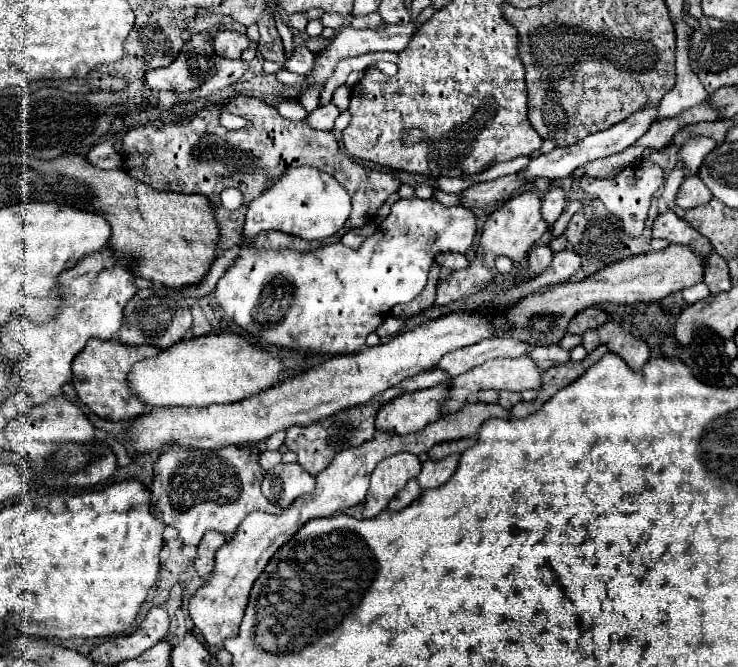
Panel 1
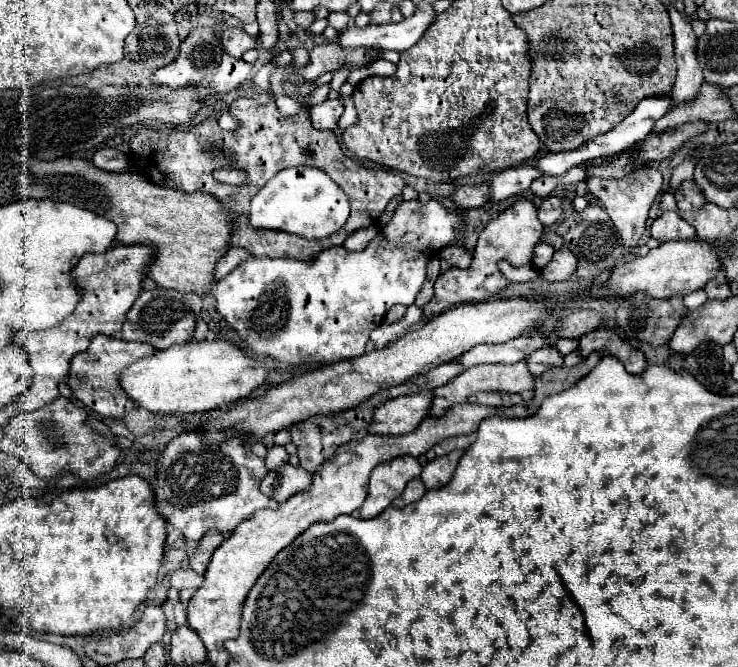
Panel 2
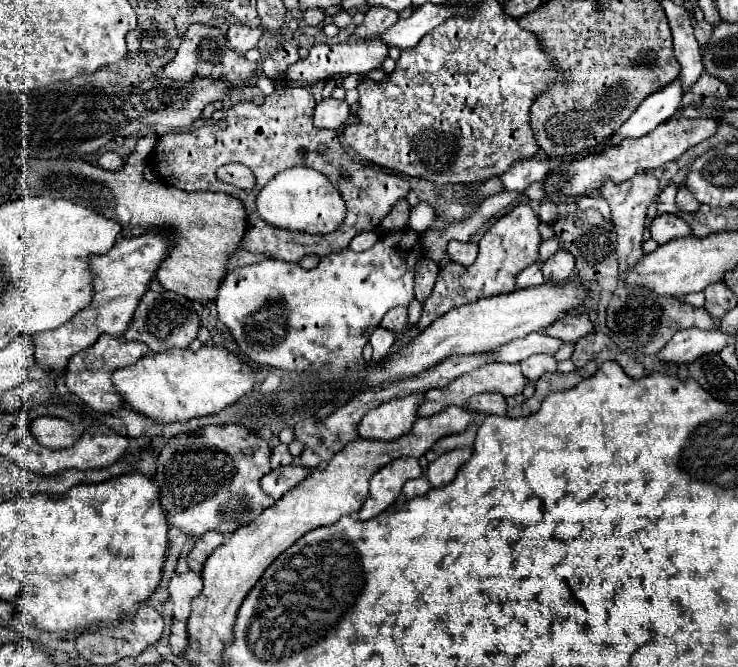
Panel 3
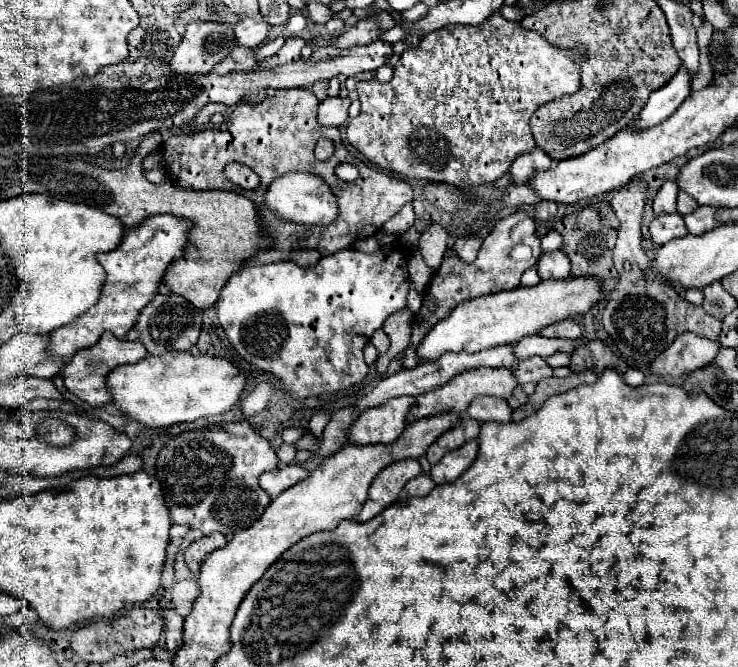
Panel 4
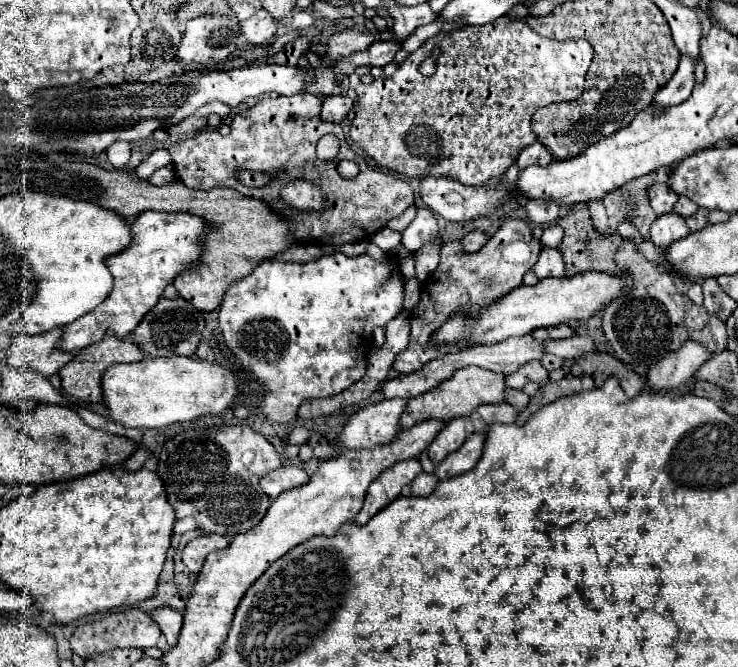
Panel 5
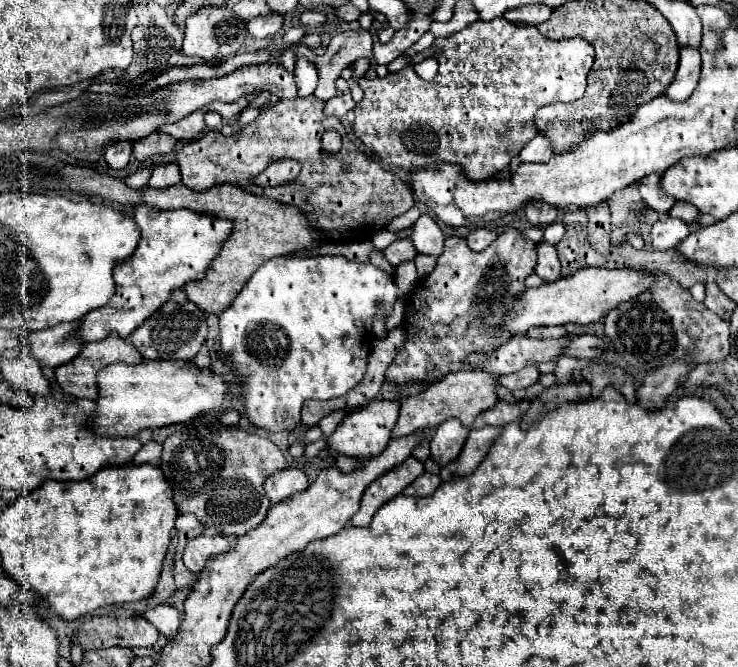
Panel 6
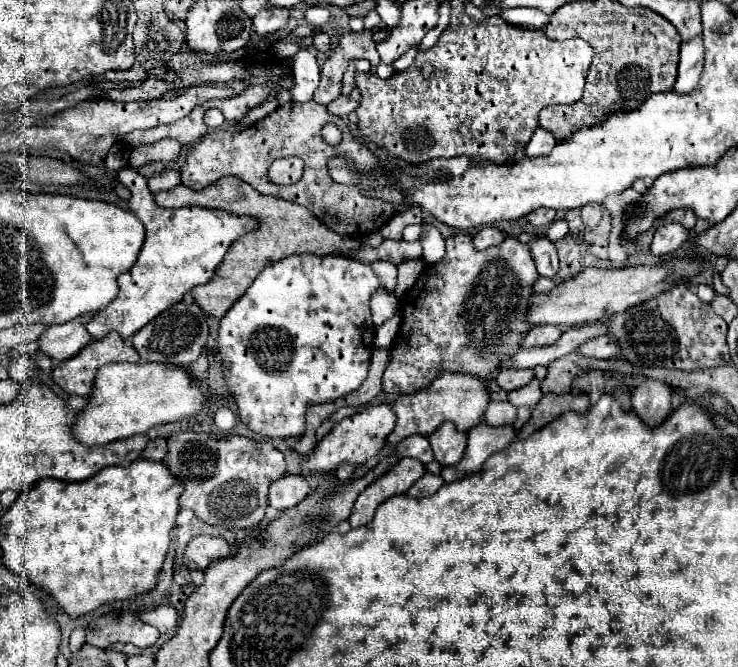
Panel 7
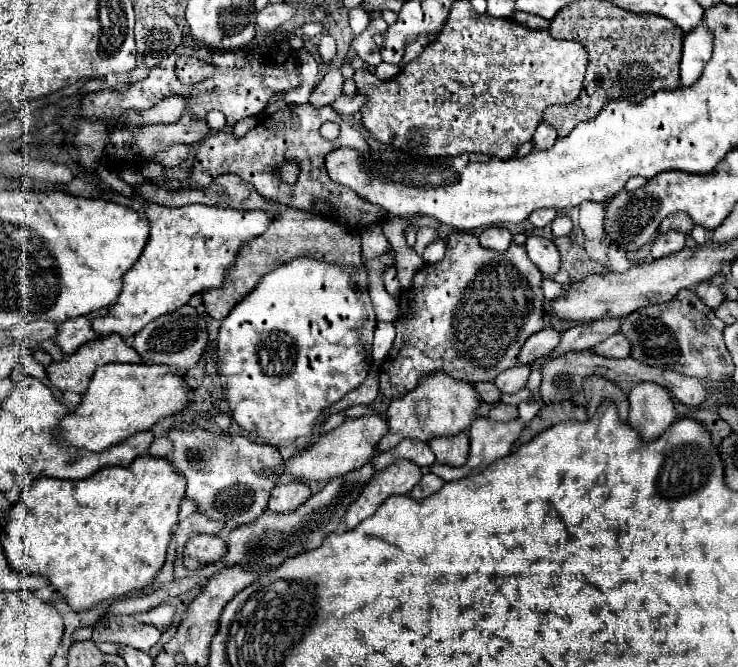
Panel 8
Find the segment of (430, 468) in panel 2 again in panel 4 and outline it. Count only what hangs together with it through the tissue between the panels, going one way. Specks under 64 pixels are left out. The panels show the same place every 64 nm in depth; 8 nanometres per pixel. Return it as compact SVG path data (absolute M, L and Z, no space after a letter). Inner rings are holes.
M472 440L472 442L466 442L462 448L444 454L444 458L438 464L434 464L430 470L434 484L438 486L438 484L454 482L474 462L476 452L478 452L478 442Z

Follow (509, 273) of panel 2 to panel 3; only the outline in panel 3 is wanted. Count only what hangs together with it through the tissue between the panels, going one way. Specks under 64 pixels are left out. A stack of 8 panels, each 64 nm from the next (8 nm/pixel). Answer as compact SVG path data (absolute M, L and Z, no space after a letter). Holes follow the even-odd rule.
M532 264L524 272L516 274L516 288L528 288L528 286L536 286L536 284L544 284L540 264Z

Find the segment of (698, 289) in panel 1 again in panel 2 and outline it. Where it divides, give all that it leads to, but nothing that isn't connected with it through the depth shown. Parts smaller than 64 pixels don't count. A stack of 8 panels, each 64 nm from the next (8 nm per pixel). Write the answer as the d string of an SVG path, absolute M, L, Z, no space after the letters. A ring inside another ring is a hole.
M702 288L696 290L696 292L692 292L692 294L686 294L686 296L684 296L684 304L686 304L688 310L702 306L706 300L708 300L708 296L706 296L706 292L704 292Z

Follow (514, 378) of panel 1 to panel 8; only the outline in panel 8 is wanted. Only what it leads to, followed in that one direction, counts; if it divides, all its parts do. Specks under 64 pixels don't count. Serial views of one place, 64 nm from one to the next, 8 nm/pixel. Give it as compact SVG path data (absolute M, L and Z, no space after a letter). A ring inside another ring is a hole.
M444 372L432 374L432 378L422 378L422 382L412 390L410 394L404 394L402 398L396 398L388 406L388 422L390 430L378 442L378 452L386 452L394 448L404 438L416 438L416 440L430 440L434 436L452 436L460 434L470 428L470 424L478 418L478 408L482 400L472 382L464 382L458 378L452 378Z

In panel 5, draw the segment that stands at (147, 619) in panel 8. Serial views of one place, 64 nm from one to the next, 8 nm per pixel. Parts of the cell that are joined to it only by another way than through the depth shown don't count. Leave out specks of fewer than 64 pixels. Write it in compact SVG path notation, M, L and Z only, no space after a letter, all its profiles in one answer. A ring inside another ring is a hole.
M156 608L152 610L152 618L158 622L162 634L168 640L168 646L172 648L178 642L178 636L182 630L182 614L172 608Z

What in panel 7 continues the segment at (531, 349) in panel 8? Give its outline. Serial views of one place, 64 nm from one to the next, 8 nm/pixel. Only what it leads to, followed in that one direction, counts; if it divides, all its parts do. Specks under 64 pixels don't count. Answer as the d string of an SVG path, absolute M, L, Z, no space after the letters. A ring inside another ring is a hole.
M534 326L524 336L524 346L546 346L560 338L562 330L556 326Z

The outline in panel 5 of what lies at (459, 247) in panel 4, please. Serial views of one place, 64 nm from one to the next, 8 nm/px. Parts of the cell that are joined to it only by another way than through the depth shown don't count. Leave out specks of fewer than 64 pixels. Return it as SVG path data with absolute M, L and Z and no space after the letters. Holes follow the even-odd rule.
M480 230L470 232L470 234L466 234L466 236L460 240L460 244L462 244L462 248L464 248L466 254L478 252L486 242L488 242L488 236L486 236L484 232L480 232Z

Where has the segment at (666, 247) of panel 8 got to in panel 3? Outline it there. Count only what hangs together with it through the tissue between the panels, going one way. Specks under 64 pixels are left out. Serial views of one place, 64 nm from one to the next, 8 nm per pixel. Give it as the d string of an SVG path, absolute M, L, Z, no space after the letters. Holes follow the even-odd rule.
M660 214L650 224L650 234L658 244L670 242L674 238L684 238L692 234L692 228L678 214Z

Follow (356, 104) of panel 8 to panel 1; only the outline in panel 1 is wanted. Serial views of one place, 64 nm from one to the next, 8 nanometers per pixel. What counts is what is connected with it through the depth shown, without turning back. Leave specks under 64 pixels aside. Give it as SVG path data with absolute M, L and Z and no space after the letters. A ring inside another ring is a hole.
M330 102L328 106L322 106L322 108L316 108L314 112L310 112L306 120L314 130L332 130L338 114L340 114L340 110Z

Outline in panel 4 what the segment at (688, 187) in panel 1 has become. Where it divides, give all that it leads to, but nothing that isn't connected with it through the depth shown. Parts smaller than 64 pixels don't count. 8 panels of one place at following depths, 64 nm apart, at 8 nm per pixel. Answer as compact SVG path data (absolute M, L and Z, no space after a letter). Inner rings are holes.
M682 190L678 192L678 212L680 214L690 214L690 212L694 212L698 208L698 202L692 198L692 196L688 196L688 194L684 194Z

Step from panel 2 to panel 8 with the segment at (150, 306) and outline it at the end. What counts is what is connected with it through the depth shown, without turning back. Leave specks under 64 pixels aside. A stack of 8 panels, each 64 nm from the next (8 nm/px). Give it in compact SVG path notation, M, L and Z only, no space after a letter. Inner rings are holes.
M186 304L180 310L174 310L172 314L164 314L158 320L144 326L144 330L140 330L140 334L134 336L132 346L148 364L168 364L180 372L186 372L200 360L206 342L208 342L208 332L206 332L204 316L198 312L198 308Z

